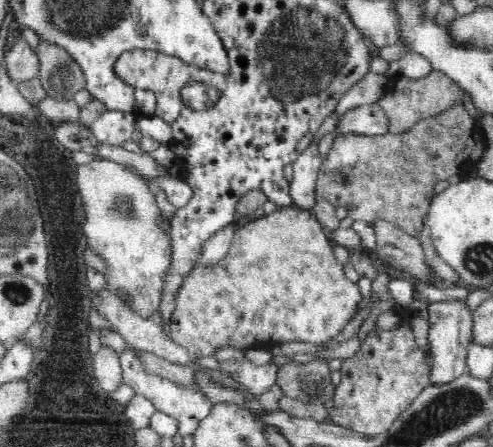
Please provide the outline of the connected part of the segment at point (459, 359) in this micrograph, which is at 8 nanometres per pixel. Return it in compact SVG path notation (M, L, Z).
M443 300L431 303L429 307L431 325L428 333L431 382L446 382L467 367L467 351L475 323L474 310L469 300Z

